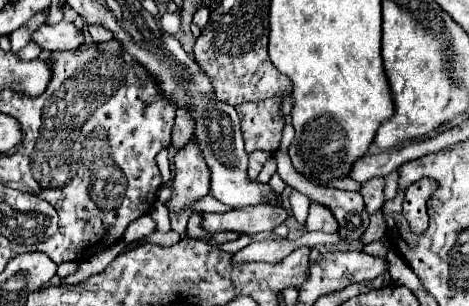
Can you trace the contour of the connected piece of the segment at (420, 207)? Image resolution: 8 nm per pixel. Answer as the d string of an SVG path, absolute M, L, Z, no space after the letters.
M422 178L414 182L410 188L406 188L404 196L404 216L410 224L410 230L414 234L424 234L428 228L428 200L436 192L436 180Z

